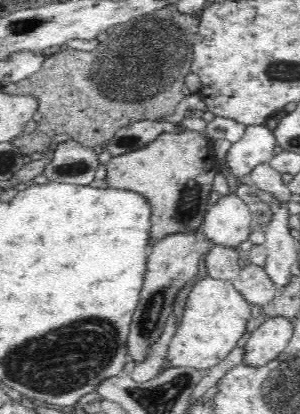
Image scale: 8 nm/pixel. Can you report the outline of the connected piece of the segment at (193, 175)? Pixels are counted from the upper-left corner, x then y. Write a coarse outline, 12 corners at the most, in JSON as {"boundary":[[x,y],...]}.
{"boundary":[[183,130],[105,164],[150,210],[149,246],[200,228],[213,140]]}

